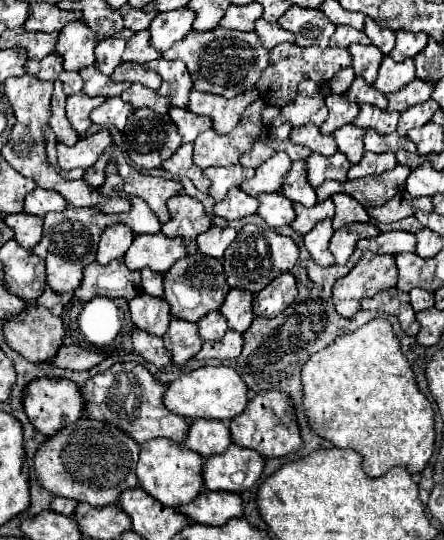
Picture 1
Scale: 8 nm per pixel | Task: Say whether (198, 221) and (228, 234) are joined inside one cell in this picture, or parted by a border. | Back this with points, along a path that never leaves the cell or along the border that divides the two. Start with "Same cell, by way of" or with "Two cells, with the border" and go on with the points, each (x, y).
Two cells, with the border (197, 251), (197, 237), (200, 234), (206, 232), (206, 230), (209, 230), (211, 228), (211, 225)

